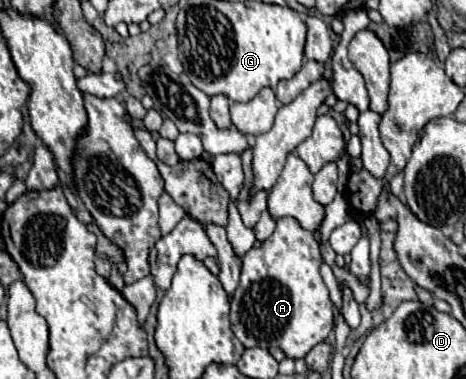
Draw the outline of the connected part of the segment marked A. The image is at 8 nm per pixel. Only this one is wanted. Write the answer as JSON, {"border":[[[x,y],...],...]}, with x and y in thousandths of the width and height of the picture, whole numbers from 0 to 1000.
{"border":[[[609,573],[592,588],[592,609],[558,657],[536,657],[519,683],[515,747],[494,794],[498,873],[524,916],[601,916],[618,947],[652,947],[657,931],[695,905],[717,863],[717,799],[687,726],[687,652],[670,615],[648,604],[635,578]]]}

